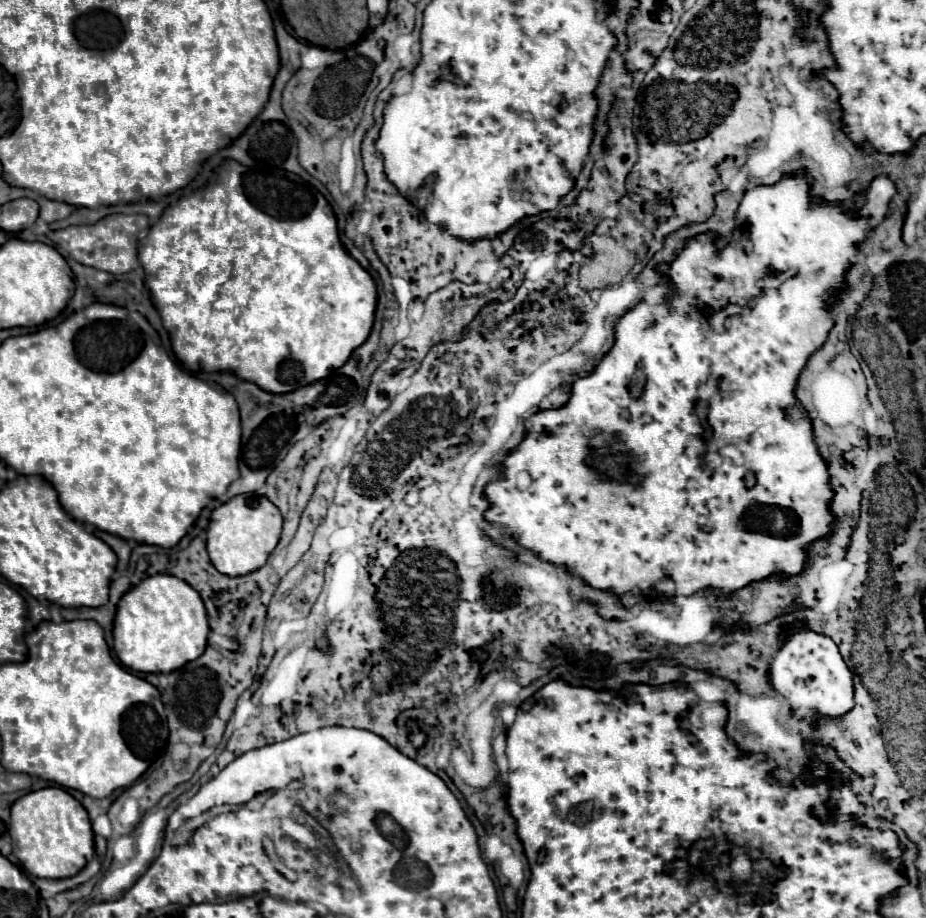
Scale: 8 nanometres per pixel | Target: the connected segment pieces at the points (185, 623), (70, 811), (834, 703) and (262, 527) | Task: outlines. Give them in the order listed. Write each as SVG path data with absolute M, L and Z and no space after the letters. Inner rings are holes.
M155 574L121 596L113 620L113 650L119 662L135 672L173 672L201 656L207 634L207 612L199 592L177 576Z
M47 786L15 800L10 810L8 833L13 840L13 854L25 870L37 878L75 876L95 854L87 810L69 792L57 786Z
M805 620L783 626L783 644L771 662L771 682L801 716L813 718L815 714L839 716L853 708L853 674L843 662L837 644L807 626Z
M239 494L211 512L207 528L207 552L213 566L227 576L243 576L259 570L281 538L283 518L279 508L257 494Z

